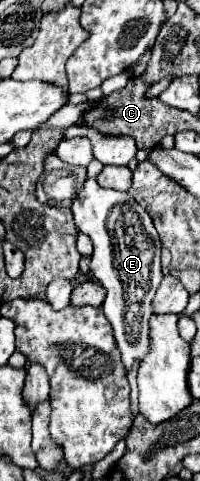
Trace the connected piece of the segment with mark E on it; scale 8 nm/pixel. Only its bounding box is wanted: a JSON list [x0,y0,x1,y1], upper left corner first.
[72,179,162,371]

